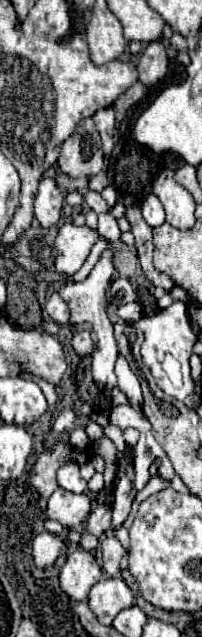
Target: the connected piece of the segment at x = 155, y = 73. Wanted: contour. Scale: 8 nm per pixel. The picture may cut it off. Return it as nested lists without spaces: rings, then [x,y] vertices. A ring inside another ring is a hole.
[[[161,41],[147,43],[137,63],[141,83],[145,83],[147,87],[159,83],[159,79],[165,77],[167,67],[169,67],[169,59],[165,53],[165,45]]]

